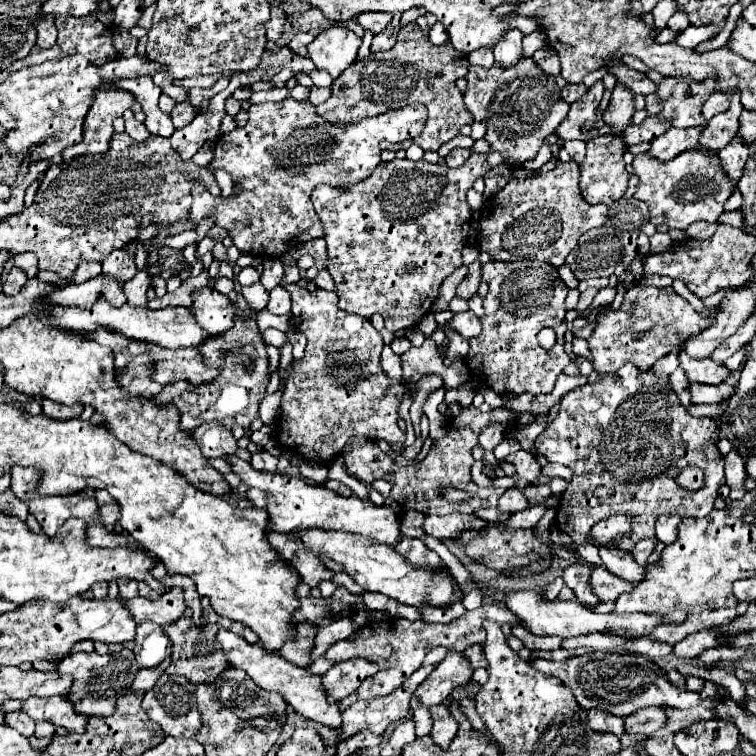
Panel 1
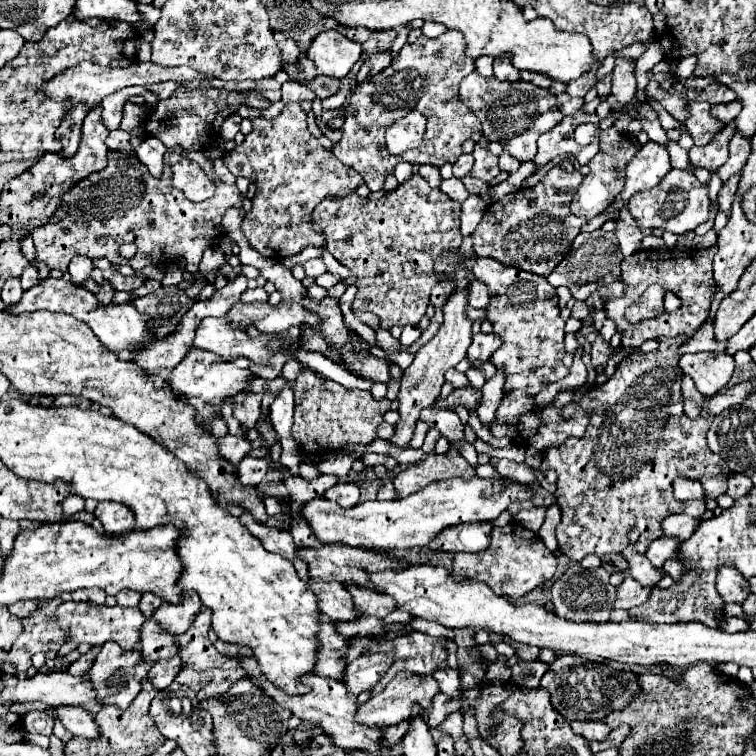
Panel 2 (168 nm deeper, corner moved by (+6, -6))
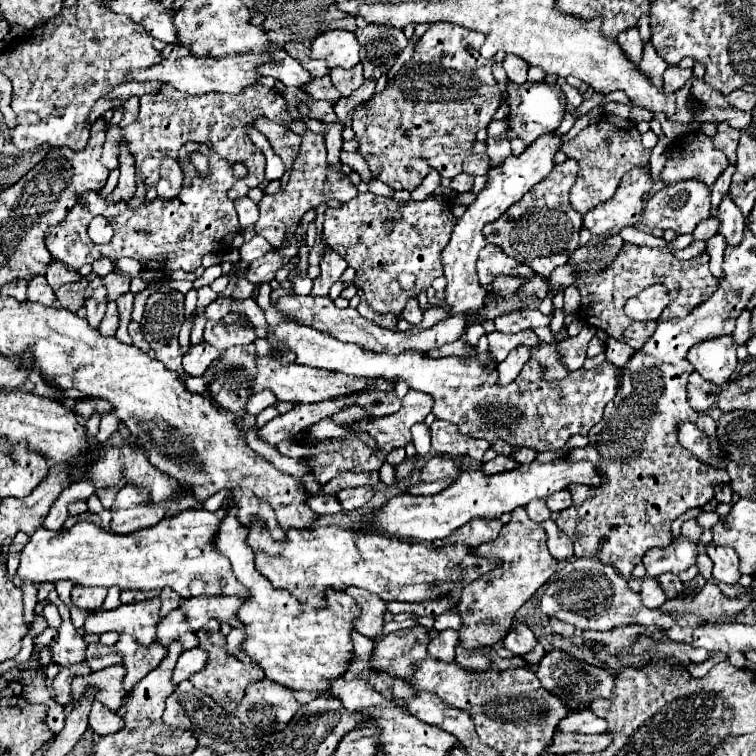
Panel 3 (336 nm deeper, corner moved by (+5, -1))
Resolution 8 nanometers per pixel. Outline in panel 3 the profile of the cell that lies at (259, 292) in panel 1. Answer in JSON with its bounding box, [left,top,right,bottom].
[232,280,254,300]

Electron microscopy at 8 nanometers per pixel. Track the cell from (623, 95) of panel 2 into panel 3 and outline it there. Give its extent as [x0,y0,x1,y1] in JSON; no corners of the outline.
[616,26,642,64]

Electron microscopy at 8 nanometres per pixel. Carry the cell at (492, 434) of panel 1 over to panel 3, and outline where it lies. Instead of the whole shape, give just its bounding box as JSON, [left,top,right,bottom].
[498,346,530,386]

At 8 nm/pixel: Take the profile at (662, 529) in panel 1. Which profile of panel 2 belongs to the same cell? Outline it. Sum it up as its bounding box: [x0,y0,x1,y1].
[663,515,697,539]

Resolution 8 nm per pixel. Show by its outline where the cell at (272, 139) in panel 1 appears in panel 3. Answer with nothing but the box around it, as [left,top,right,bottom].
[254,130,358,248]

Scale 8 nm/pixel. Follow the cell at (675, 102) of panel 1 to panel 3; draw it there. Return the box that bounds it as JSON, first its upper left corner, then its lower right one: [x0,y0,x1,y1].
[712,122,740,164]

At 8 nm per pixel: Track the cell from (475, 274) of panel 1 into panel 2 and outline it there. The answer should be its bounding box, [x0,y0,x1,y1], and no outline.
[467,279,489,309]

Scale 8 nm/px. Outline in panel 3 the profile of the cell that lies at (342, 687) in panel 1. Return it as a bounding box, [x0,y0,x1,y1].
[372,626,430,678]

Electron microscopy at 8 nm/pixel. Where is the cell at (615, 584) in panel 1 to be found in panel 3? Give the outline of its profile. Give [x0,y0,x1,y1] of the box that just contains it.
[640,576,668,608]

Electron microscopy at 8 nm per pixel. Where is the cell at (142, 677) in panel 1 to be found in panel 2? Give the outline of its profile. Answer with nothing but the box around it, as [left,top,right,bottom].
[147,655,183,689]

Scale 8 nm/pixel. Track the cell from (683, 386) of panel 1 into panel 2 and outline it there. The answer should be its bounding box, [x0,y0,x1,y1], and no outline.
[681,375,703,419]

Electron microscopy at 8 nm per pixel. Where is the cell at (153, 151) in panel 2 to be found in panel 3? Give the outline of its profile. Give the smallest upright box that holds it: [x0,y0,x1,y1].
[158,158,182,200]

